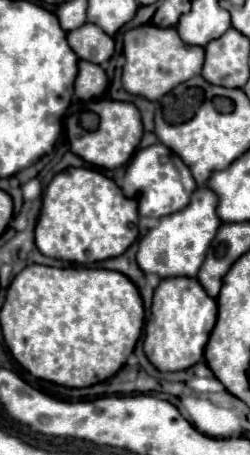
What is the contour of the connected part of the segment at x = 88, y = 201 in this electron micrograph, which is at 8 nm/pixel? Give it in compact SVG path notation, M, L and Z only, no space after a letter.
M66 168L52 178L42 196L40 218L36 222L36 246L44 256L68 260L76 264L92 264L106 258L114 258L126 252L126 248L138 236L138 210L132 198L124 198L114 180L106 178L92 168Z

